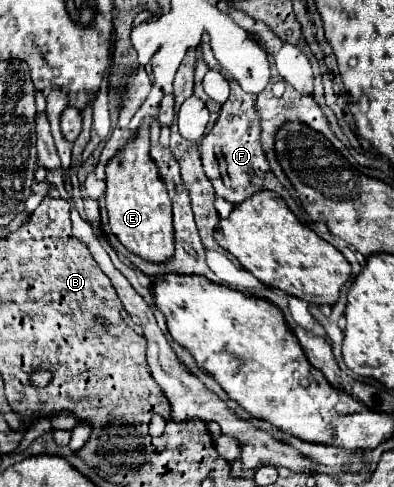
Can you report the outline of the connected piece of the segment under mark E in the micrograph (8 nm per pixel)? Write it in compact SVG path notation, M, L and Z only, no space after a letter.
M144 118L142 126L136 132L136 138L126 144L122 152L118 152L110 164L106 166L106 212L110 220L110 230L112 234L120 240L124 248L128 248L132 254L140 256L142 260L148 260L152 264L164 264L174 256L174 226L172 226L172 202L168 198L166 186L162 180L158 180L158 168L154 160L148 154L148 136L150 136L150 120L154 118Z

